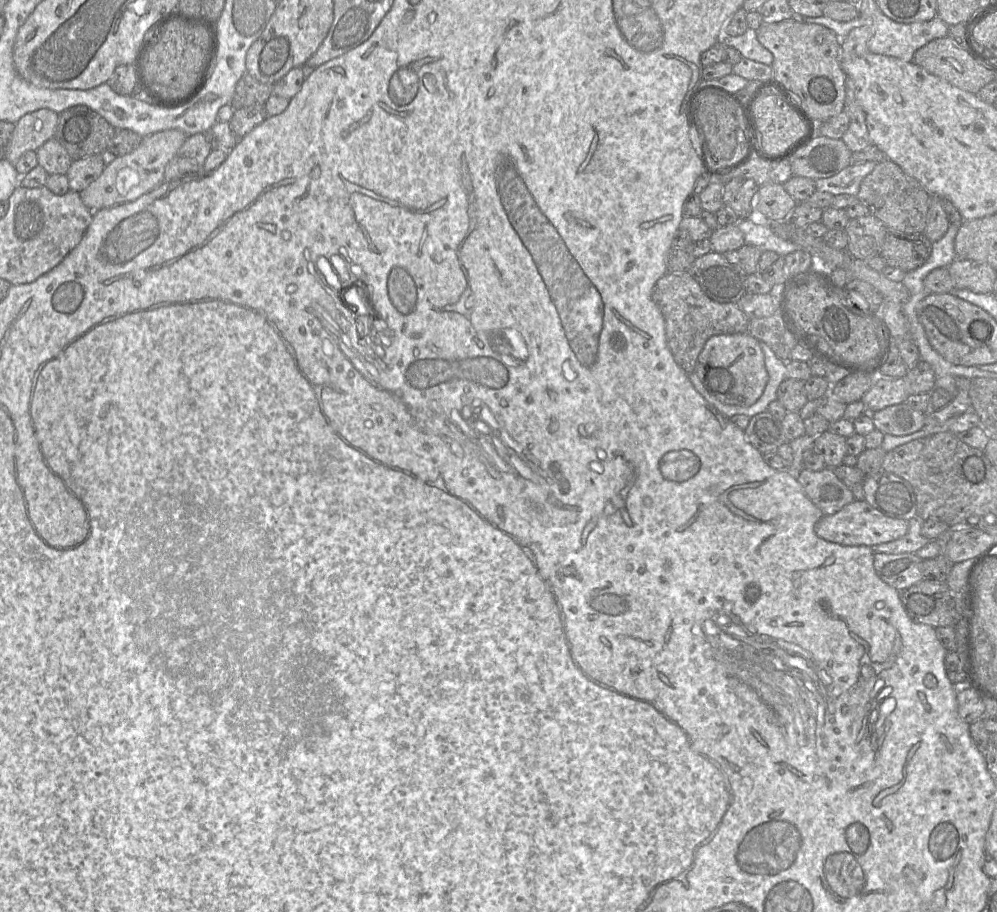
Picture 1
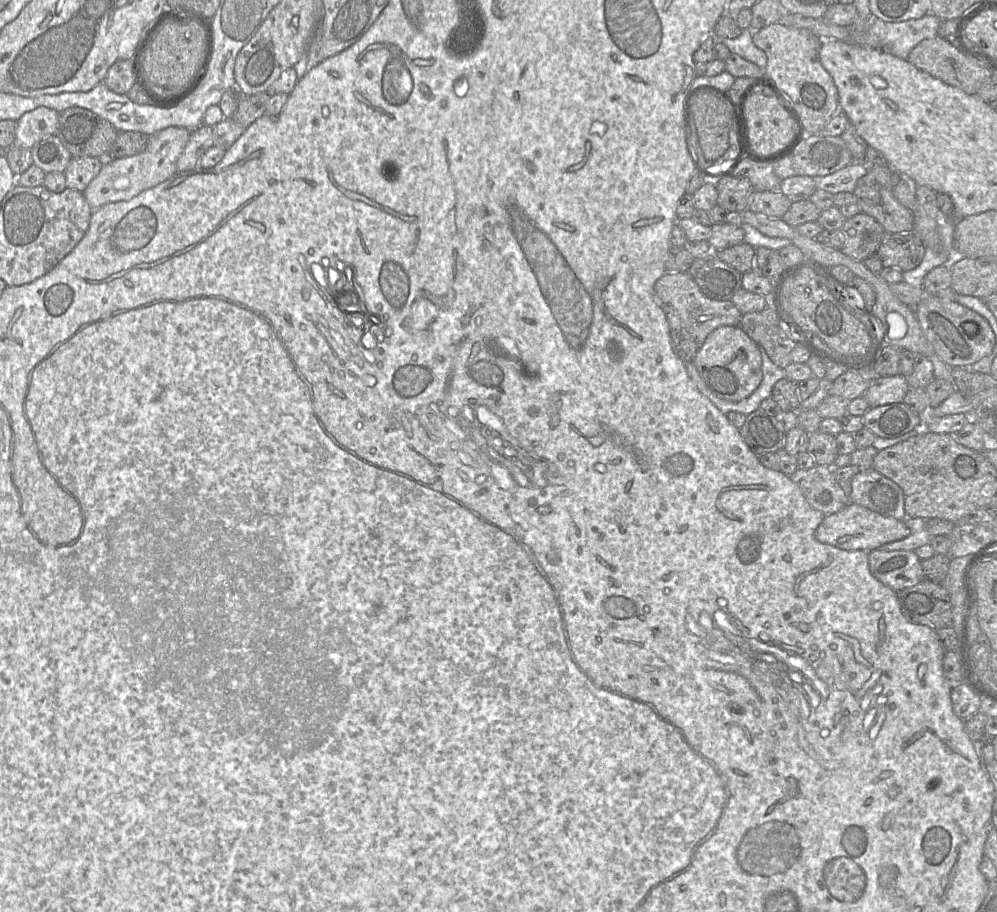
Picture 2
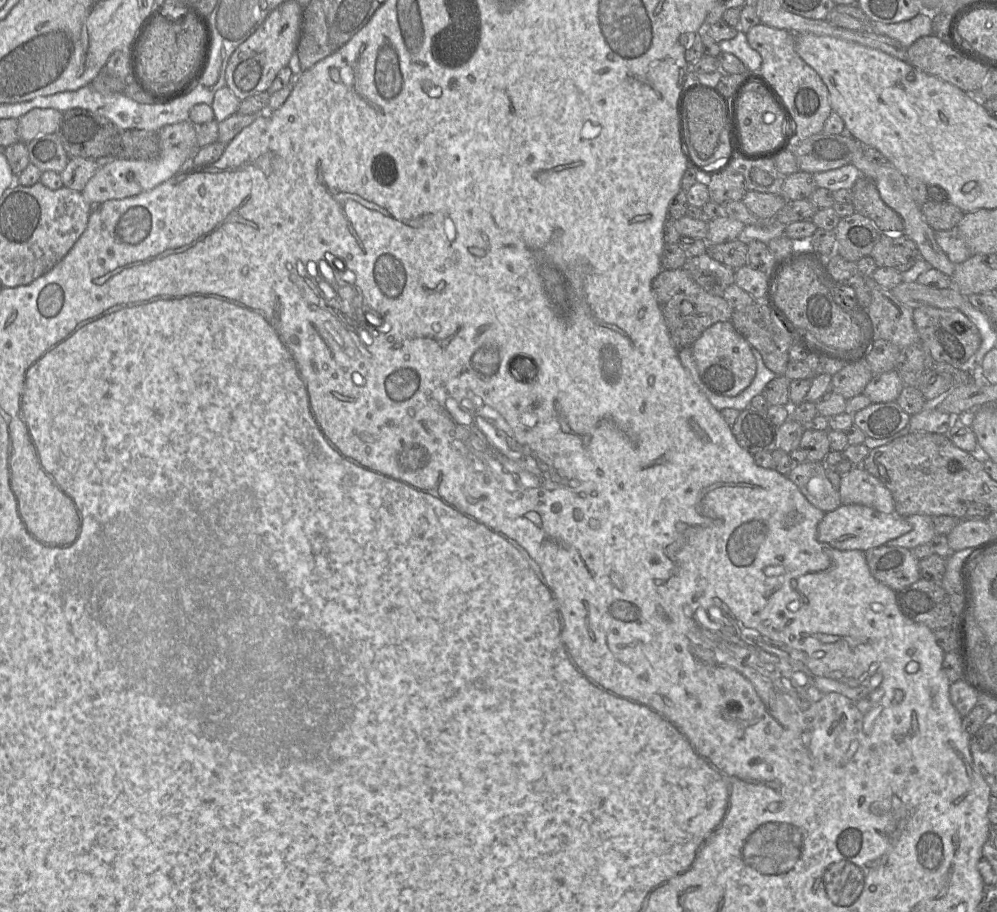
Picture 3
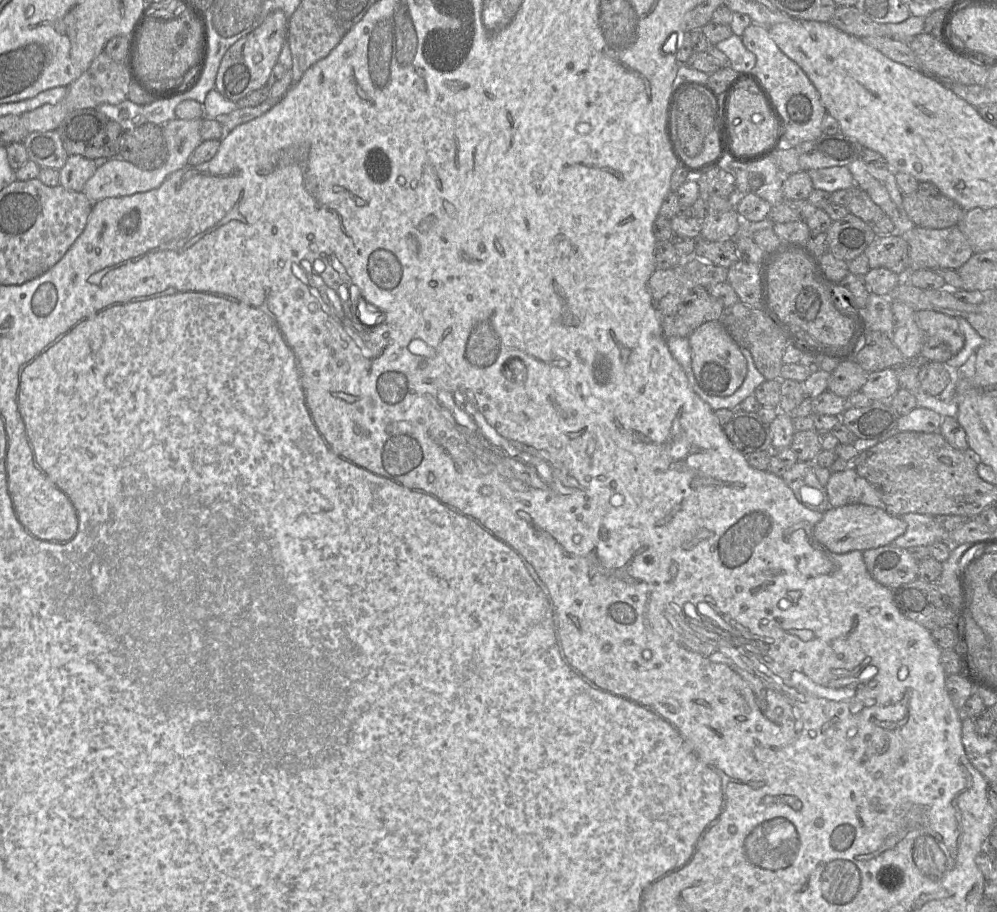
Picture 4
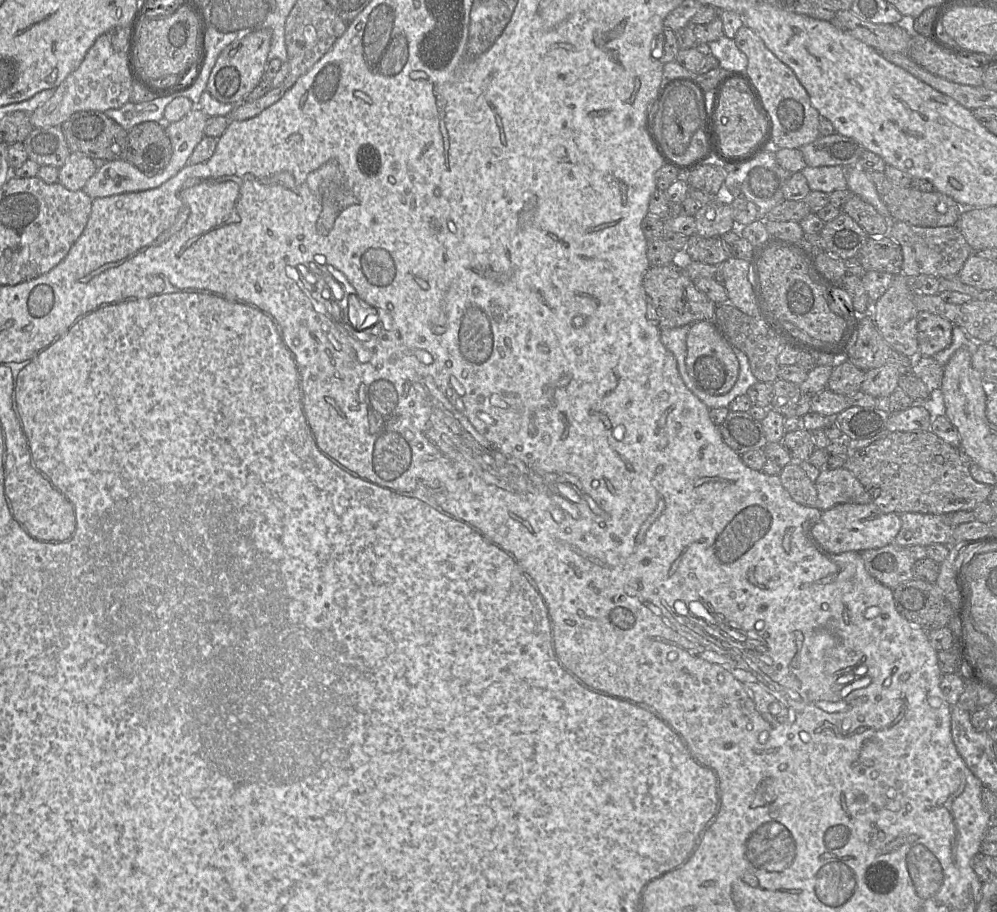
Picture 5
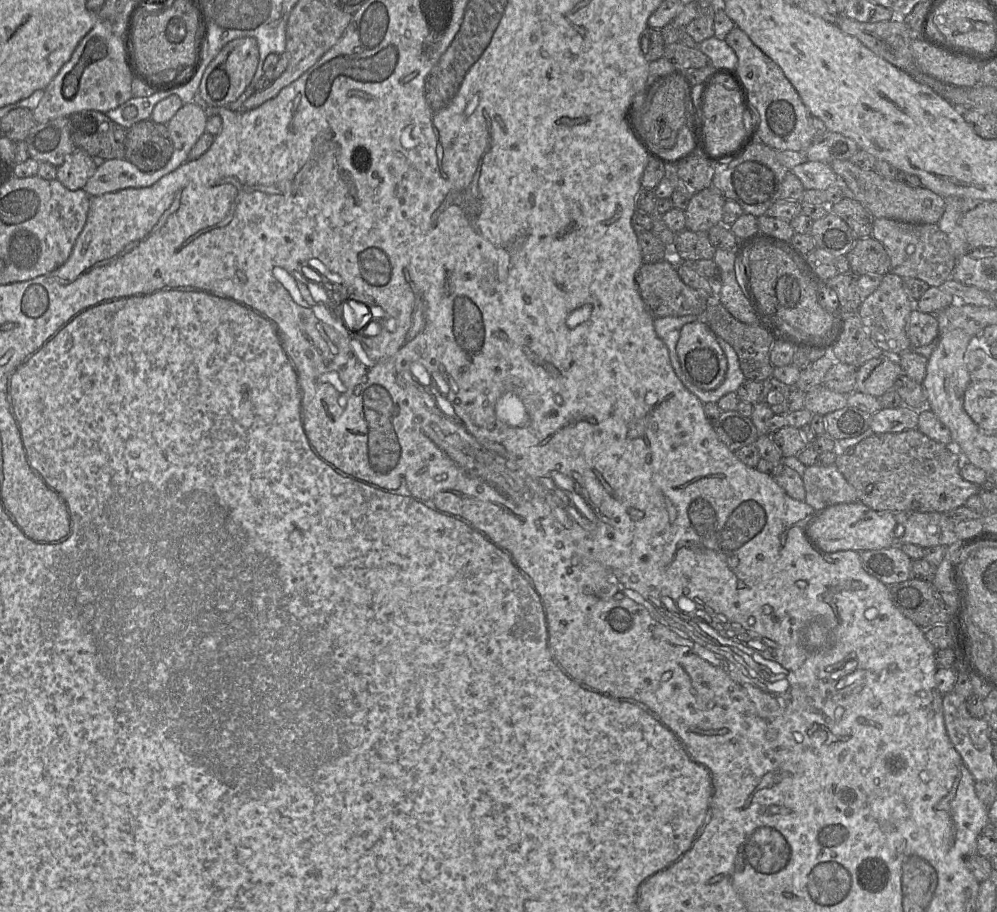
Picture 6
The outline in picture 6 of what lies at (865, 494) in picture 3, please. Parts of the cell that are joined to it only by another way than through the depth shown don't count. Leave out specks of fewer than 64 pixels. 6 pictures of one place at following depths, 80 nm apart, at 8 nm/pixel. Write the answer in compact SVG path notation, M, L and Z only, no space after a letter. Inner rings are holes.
M834 465L806 467L801 476L805 488L804 502L817 513L827 507L857 502L857 492Z

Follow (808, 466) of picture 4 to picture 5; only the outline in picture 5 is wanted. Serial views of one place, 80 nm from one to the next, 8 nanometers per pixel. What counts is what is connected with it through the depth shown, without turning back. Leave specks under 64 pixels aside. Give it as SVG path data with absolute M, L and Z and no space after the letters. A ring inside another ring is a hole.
M791 462L784 466L779 478L795 502L803 506L817 508L817 490L814 482L798 464Z

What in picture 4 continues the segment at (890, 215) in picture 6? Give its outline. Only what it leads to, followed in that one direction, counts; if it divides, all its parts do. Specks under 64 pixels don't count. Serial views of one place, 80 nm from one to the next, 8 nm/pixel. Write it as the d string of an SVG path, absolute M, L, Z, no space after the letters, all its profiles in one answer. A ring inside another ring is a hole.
M919 192L903 195L903 206L917 227L945 229L961 220L964 210L954 200L940 194L926 196Z

